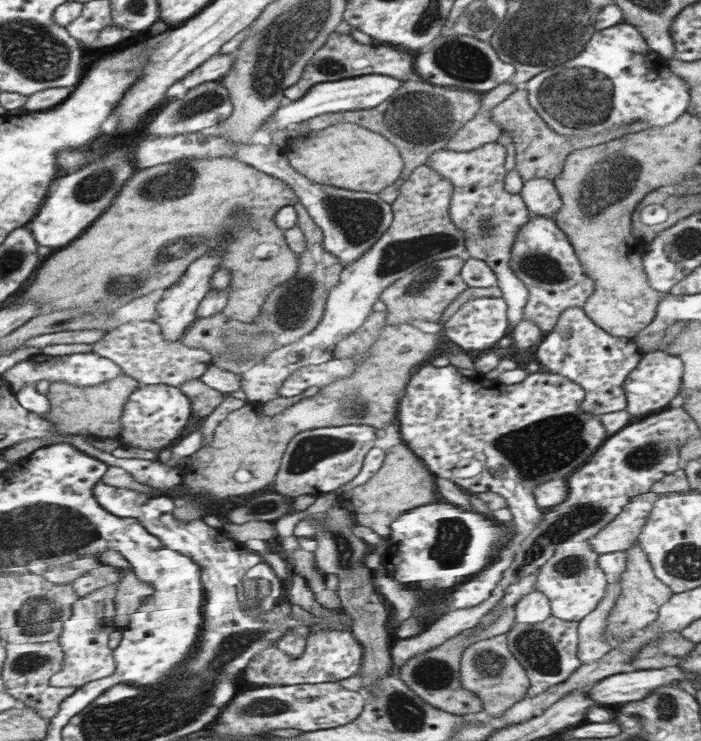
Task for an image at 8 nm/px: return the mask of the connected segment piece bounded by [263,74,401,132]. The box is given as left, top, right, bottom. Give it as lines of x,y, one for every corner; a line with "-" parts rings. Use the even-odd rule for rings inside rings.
367,74
361,78
347,78
347,80
339,80
339,82
325,82
325,84
317,84
313,86
303,98
299,98
297,102
287,102
285,106
281,106
263,126
267,132
271,130
281,130
281,128
289,128
293,124
305,122
309,118
321,116
321,114
331,114
331,112
353,112
353,110
371,110
375,106
379,106
381,102
385,102
389,96
393,96
395,90
401,88
401,82
395,78
387,78
387,76
379,76
379,74

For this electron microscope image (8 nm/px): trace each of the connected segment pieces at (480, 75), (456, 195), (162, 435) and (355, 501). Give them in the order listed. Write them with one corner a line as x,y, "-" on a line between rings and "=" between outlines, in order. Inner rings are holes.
449,34
445,38
437,36
425,46
425,50
415,54
415,74
433,86
475,90
477,94
485,94
489,90
495,90
499,84
505,84
515,74
515,66
501,62
489,42
473,36
=
493,142
487,146
479,146
477,150
439,150
431,154
425,164
437,176
447,180
453,186
453,196
449,202
449,216
453,226
463,232
465,238
465,256
483,260
497,276
497,288
501,290
501,300
507,306
507,322
509,330
513,330
525,316
525,304
529,298
529,290
517,278
509,266
513,242
517,242
517,232
529,222
529,210
519,194
505,192
505,160
507,148
501,142
=
141,386
131,398
125,408
125,430
119,442
129,444
133,448
161,452
169,448
173,442
181,440
181,434
189,426
193,418
193,402
191,398
177,386
=
405,442
395,444
393,448
385,450
385,460
381,470
373,478
369,478
367,484
357,486
351,494
345,494
345,504
341,504
341,508
345,508
349,514
355,514
353,520
357,520
357,526
367,526
381,538
387,538
391,534
391,524
403,512
435,504
435,494
433,494
435,476
427,474
423,464
425,462
419,460
417,454
413,454
405,446

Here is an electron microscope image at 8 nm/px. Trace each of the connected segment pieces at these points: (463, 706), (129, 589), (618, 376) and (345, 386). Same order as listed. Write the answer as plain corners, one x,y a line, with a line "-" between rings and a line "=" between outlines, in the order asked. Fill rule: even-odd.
507,608
505,612
499,614
499,618
487,626
483,632
475,634
475,636
469,636
471,630
465,630
461,632
459,636
447,640
445,644
417,656
417,658
411,658
407,660
407,664
399,670
399,680
409,688
413,690
421,702
425,702
427,706
439,710
439,712
447,712
447,714
453,714
453,716
471,716
471,714
481,714
481,702
477,700
477,696
473,696
471,692
467,690
461,690
459,688
459,662
461,662
461,654
467,646
475,644
475,642
485,642
487,638
493,638
493,636
499,636
503,632
507,632
513,624
513,608
=
129,572
123,582
119,584
119,592
117,592
117,626
121,626
123,630
129,628
131,624
131,616
135,612
139,612
147,598
151,598
157,592
157,586
153,586
153,582
145,582
137,576
137,572
=
567,310
561,314
557,326
549,334
543,334
535,350
535,358
545,366
547,372
561,374
577,382
585,392
585,400
579,404
579,408
601,420
603,414
627,408
623,384
629,372
639,364
641,352
631,338
615,338
595,326
591,318
583,314
583,310
=
411,324
385,326
349,378
323,386
317,396
301,400
277,416
265,416
263,404
245,406
243,410
233,412
213,434
213,444
193,454
195,460
183,468
183,486
189,486
191,496
207,494
213,502
253,494
265,490
265,486
273,482
277,470
281,468
281,458
285,456
285,450
289,450
289,442
293,442
293,438
301,432
351,424
365,424
375,430
385,430
389,424
397,422
399,400
405,396
409,380
419,366
433,360
435,352
435,334
425,334

